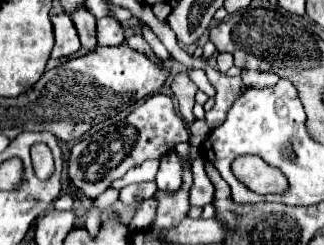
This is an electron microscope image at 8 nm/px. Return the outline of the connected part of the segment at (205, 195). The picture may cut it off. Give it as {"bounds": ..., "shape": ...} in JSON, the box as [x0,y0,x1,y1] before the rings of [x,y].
{"bounds":[189,157,213,207],"shape":[[[203,157],[193,159],[193,185],[189,191],[189,203],[195,207],[205,207],[213,201],[213,185],[203,169]]]}

